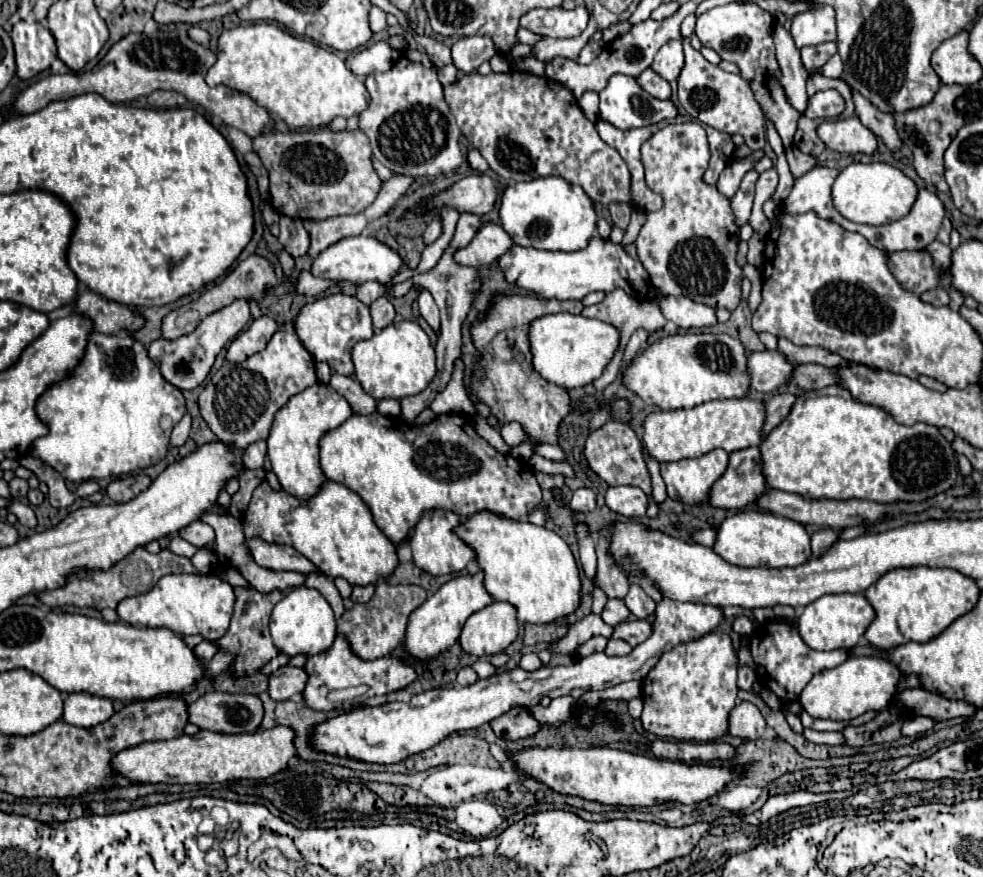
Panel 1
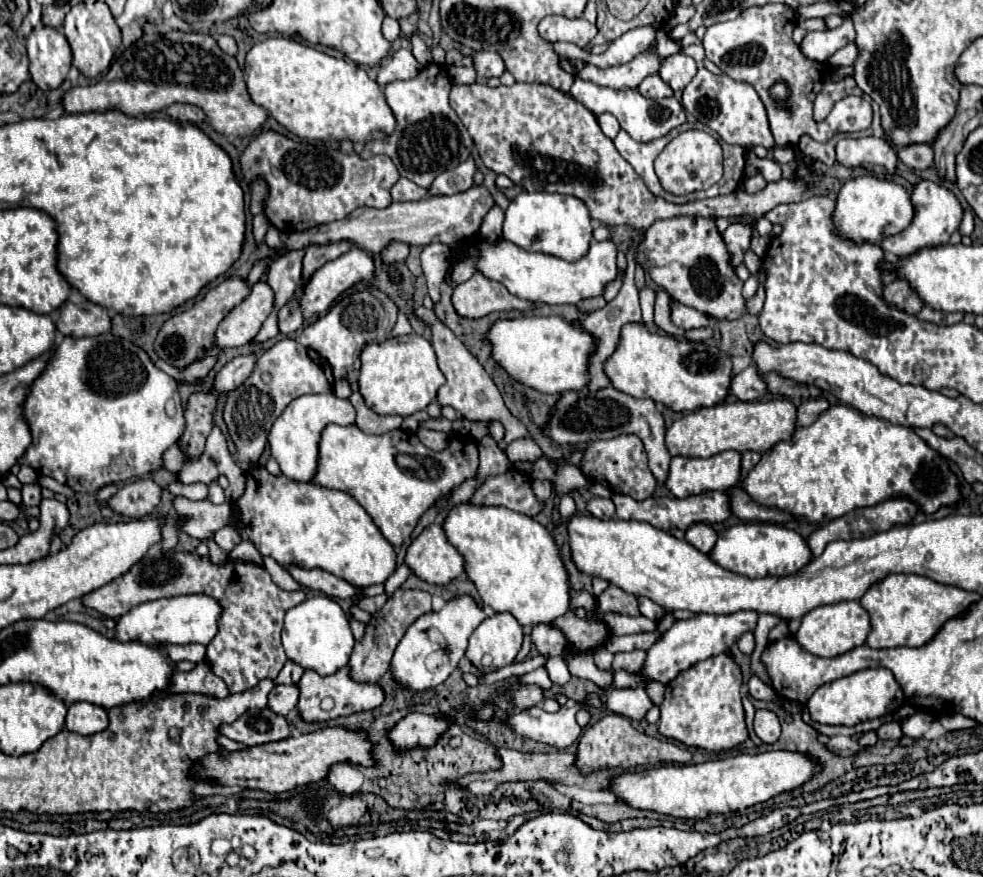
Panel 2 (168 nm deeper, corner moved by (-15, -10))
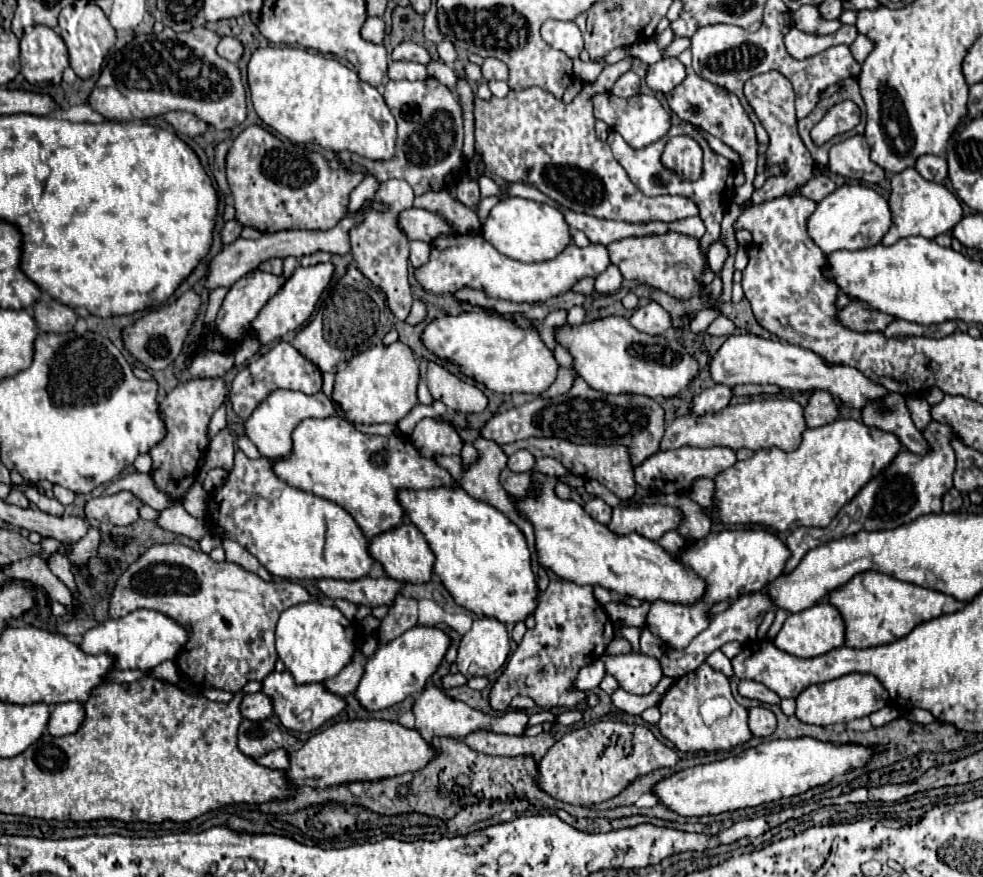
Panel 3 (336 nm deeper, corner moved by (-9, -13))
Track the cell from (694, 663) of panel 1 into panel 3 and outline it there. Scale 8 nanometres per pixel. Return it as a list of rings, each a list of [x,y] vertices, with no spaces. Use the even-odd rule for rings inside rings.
[[[707,662],[701,664],[701,668],[681,676],[681,680],[675,680],[661,698],[659,710],[659,732],[681,752],[729,750],[751,738],[747,728],[747,710],[735,702],[727,676],[711,668]]]

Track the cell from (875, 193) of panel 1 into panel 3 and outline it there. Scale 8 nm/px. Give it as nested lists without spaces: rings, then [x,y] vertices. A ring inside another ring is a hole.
[[[845,184],[817,204],[817,210],[809,218],[807,228],[813,242],[825,254],[831,254],[835,250],[863,250],[877,246],[891,228],[889,200],[869,186]]]

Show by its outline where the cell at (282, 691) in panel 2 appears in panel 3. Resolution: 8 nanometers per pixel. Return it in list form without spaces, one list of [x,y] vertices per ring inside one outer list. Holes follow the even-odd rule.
[[[265,692],[247,694],[241,702],[241,712],[249,720],[265,720],[273,714],[273,700]]]

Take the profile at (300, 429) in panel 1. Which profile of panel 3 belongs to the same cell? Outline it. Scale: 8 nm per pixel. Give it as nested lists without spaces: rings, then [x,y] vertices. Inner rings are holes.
[[[277,390],[271,392],[263,402],[257,412],[249,420],[245,420],[245,432],[247,438],[257,446],[257,450],[269,458],[269,460],[281,460],[289,458],[293,454],[293,430],[307,418],[331,418],[335,416],[335,408],[331,400],[323,394],[303,394],[303,392],[293,392],[293,390]]]

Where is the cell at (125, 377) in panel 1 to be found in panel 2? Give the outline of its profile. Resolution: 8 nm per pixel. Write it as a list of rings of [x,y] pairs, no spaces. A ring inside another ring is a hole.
[[[111,333],[81,339],[65,337],[57,343],[43,373],[31,383],[27,401],[23,401],[23,417],[33,441],[27,453],[19,457],[19,463],[27,463],[39,475],[53,477],[77,493],[95,493],[107,483],[127,481],[161,469],[163,451],[175,445],[185,429],[177,381],[159,371],[143,349]]]

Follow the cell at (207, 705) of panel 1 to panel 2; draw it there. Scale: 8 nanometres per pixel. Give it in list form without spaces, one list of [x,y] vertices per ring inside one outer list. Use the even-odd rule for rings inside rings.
[[[253,709],[243,713],[235,723],[223,725],[221,733],[243,745],[263,745],[289,737],[289,723],[271,709]]]

